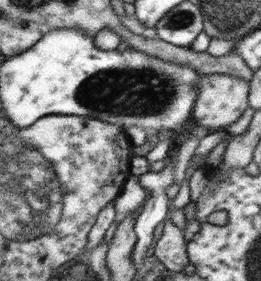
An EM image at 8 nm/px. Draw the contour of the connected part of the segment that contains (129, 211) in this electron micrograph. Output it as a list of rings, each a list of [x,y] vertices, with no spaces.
[[[128,175],[120,192],[113,200],[114,224],[117,226],[128,215],[136,214],[147,196],[147,190],[144,190],[144,187],[139,183],[139,176]]]

